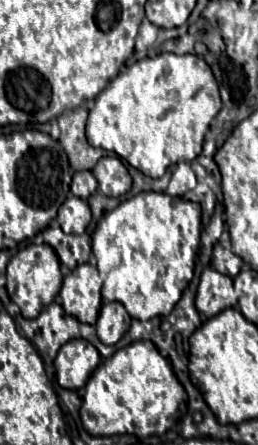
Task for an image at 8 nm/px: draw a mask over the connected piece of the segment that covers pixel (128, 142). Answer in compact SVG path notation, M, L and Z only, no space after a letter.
M160 53L158 57L136 61L134 65L120 71L116 79L96 97L96 105L88 115L86 137L92 147L100 147L106 151L114 151L120 159L130 163L134 169L158 179L170 165L180 161L192 161L202 153L202 141L210 127L210 121L222 109L218 83L206 65L206 61L198 55L174 55Z

